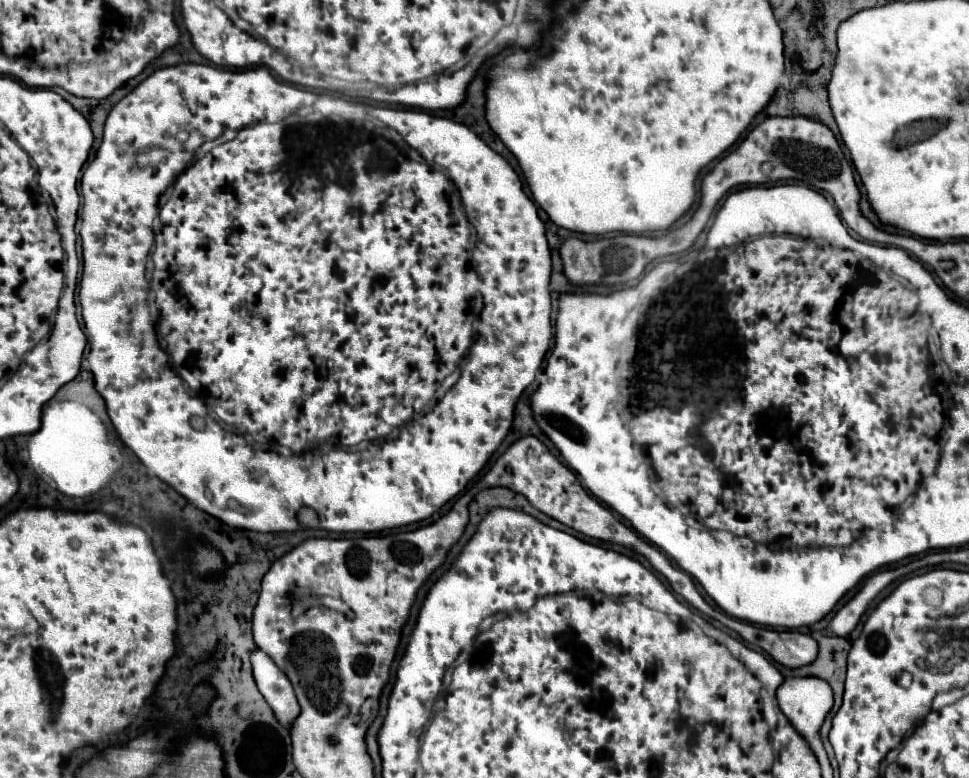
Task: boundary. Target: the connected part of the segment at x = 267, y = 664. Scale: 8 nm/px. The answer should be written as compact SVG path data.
M260 648L252 652L252 668L258 690L274 710L280 724L290 728L294 718L300 714L300 706L288 676L274 664L274 660Z

